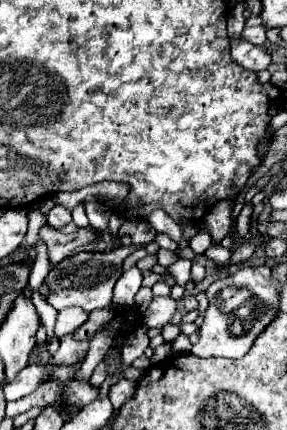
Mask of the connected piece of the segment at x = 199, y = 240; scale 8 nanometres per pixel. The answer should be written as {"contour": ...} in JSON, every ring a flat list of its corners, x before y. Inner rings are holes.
{"contour":[[200,230,191,240,190,247,196,255,203,254,212,245,211,235,206,230]]}

